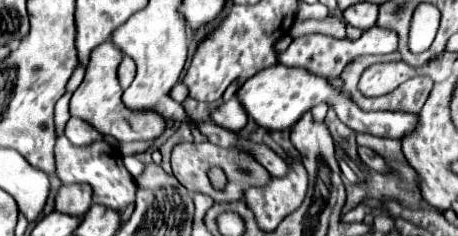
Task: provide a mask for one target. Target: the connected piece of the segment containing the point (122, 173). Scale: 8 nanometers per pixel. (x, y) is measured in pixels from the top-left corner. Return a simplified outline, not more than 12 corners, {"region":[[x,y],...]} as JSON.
{"region":[[57,137],[57,177],[89,183],[93,203],[123,211],[135,179],[107,141]]}

